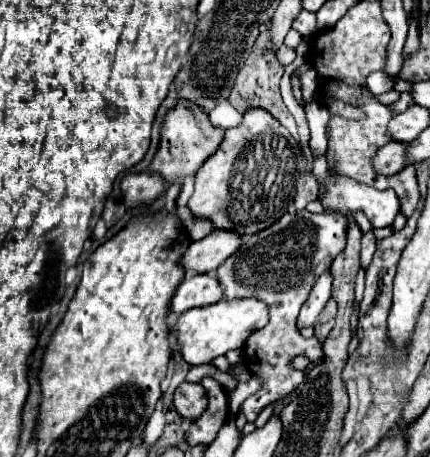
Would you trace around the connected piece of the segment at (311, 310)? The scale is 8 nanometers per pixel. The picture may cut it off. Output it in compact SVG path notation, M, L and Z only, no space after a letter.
M326 272L318 278L308 300L304 302L304 306L300 310L300 316L298 316L298 322L296 322L298 330L314 326L318 322L318 314L322 312L322 308L326 306L328 298L330 298L330 288L332 288L332 276L330 276L330 272Z

